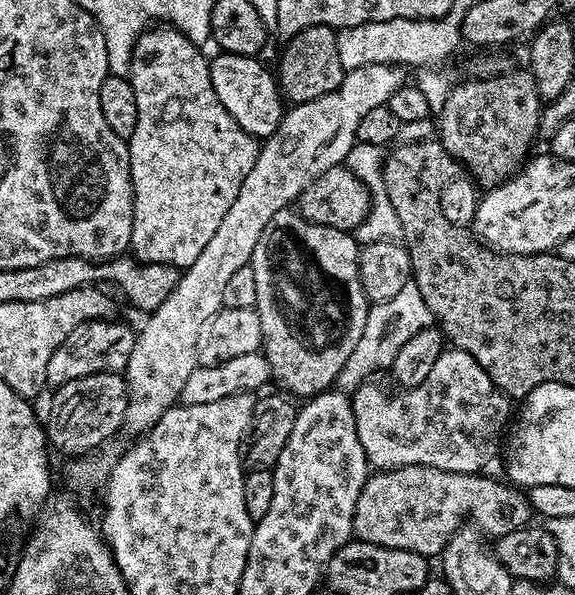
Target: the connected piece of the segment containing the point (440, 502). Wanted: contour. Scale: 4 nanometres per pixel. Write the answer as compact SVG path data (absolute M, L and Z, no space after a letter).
M415 464L374 472L366 478L355 505L355 515L352 516L354 538L358 541L375 543L376 546L391 547L393 550L418 551L428 559L433 559L443 553L457 529L470 520L469 516L474 517L472 520L478 529L493 539L526 528L530 524L529 516L533 517L535 513L526 490L508 480L496 481L493 477L485 476L489 475L448 473L439 467Z

